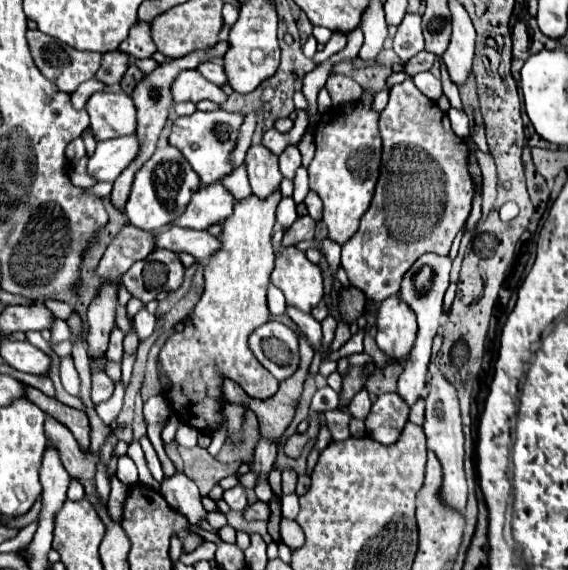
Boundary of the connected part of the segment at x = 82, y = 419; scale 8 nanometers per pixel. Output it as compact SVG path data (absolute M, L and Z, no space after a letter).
M27 387L27 399L31 399L41 411L51 415L53 419L57 419L65 427L69 427L69 431L81 443L83 449L89 447L89 423L87 423L87 415L83 415L83 411L67 407L61 401L51 399L33 387Z

